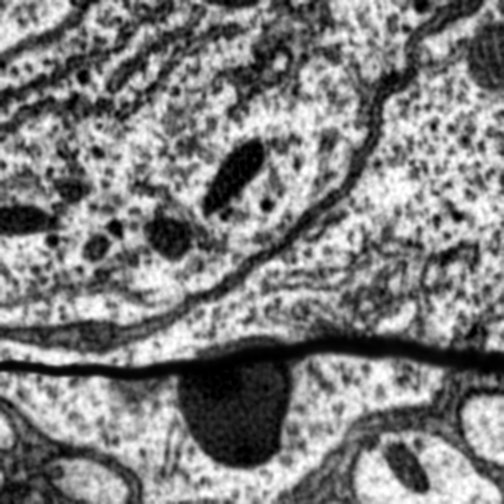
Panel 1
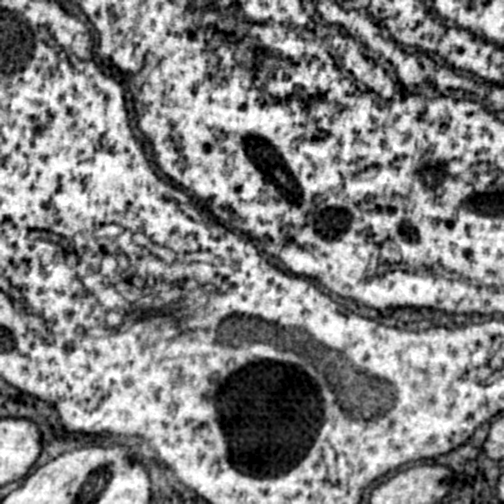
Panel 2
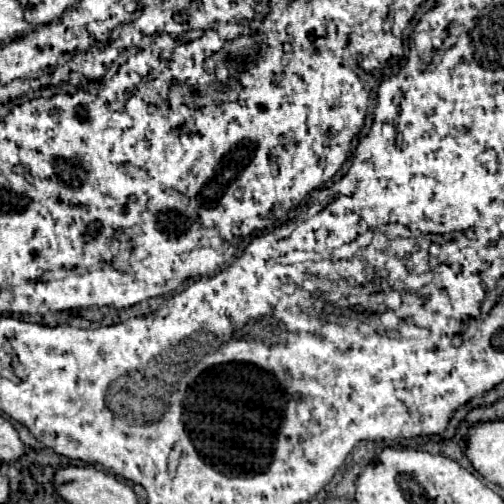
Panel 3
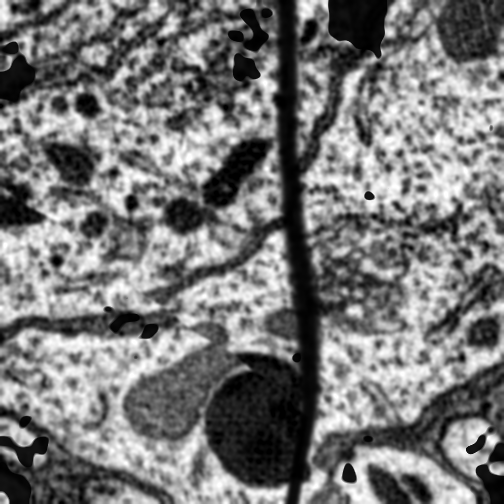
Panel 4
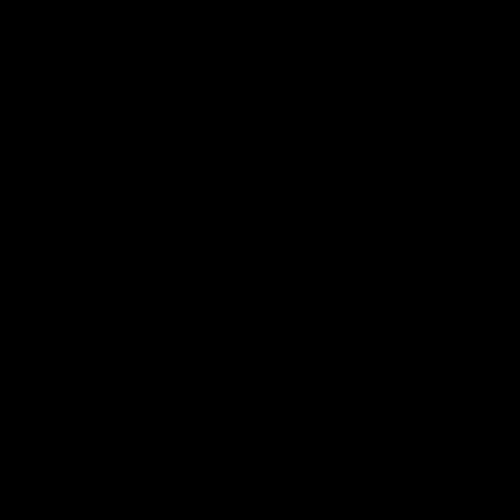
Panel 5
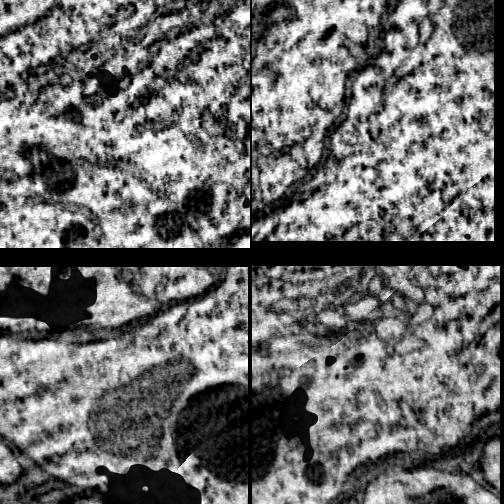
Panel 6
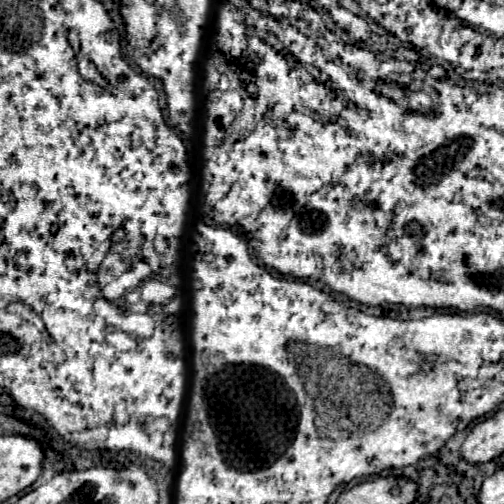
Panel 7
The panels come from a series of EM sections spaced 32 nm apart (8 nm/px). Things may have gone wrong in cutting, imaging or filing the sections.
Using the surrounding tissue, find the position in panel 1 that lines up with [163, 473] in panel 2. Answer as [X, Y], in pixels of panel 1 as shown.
[340, 461]

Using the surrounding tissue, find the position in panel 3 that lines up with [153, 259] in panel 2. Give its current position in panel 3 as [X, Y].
[350, 259]

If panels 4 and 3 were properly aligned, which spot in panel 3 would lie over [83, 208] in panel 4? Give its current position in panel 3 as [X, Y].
[78, 215]

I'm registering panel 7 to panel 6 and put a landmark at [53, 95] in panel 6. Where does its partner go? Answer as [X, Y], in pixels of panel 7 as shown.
[431, 92]

